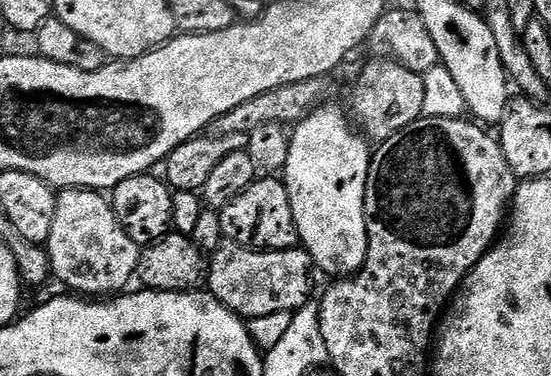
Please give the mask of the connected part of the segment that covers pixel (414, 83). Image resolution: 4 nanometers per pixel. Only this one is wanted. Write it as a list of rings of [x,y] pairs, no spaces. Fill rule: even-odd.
[[[376,56],[371,60],[373,62],[366,63],[364,71],[356,78],[356,87],[352,90],[350,114],[355,125],[373,143],[379,144],[424,117],[422,104],[426,84],[423,74],[412,72],[410,68],[406,68],[393,58]]]

